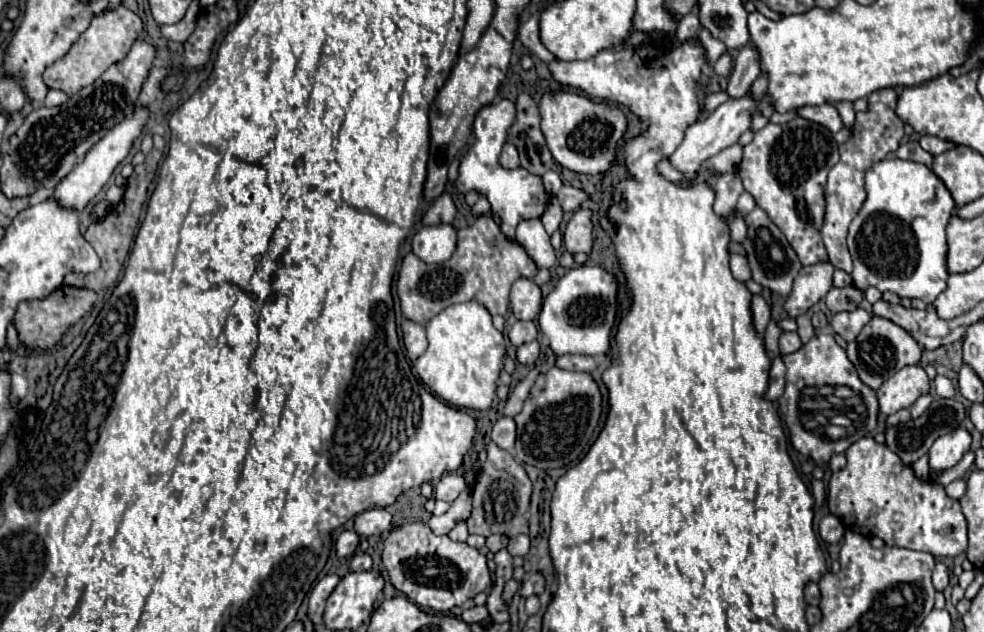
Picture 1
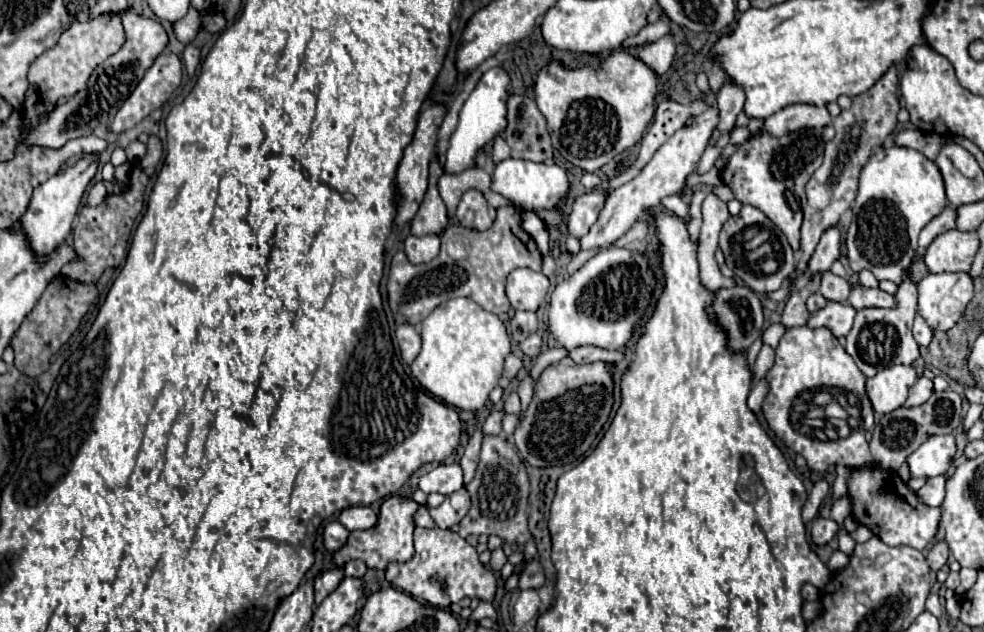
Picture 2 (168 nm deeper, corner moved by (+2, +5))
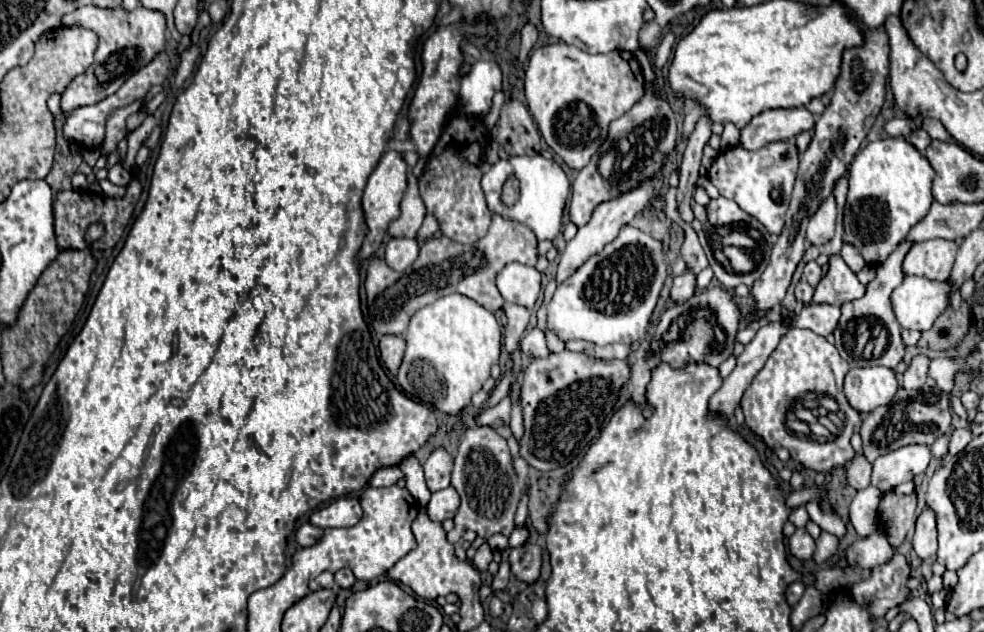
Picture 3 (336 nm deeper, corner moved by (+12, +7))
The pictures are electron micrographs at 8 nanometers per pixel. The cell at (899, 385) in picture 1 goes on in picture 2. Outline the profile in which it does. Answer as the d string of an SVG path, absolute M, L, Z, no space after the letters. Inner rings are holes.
M892 366L878 372L874 378L866 380L866 394L872 402L872 408L878 414L888 414L900 408L908 396L908 390L918 380L914 366Z

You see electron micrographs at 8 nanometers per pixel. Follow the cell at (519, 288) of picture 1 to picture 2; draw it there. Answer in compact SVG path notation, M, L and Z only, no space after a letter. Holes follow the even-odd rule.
M516 268L508 274L506 296L514 310L532 310L536 312L548 292L548 278L542 272L530 268Z

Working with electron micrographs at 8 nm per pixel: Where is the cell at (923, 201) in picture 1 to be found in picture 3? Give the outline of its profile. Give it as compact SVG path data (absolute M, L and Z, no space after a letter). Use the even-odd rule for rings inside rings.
M888 136L870 142L854 156L848 180L850 192L844 208L846 242L858 246L868 264L884 262L902 236L930 210L934 202L930 192L934 168L906 138Z

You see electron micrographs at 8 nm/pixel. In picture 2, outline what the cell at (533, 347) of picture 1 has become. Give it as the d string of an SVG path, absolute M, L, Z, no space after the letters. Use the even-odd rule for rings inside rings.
M532 334L528 336L524 342L520 342L520 350L530 356L530 358L536 358L540 354L540 346L542 346L542 340L538 334Z

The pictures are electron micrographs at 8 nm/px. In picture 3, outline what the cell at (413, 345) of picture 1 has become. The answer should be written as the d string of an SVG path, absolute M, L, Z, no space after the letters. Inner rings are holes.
M382 336L378 348L380 348L380 360L384 362L384 366L386 366L392 374L396 374L400 362L402 362L404 350L406 350L404 338L402 338L402 336Z

